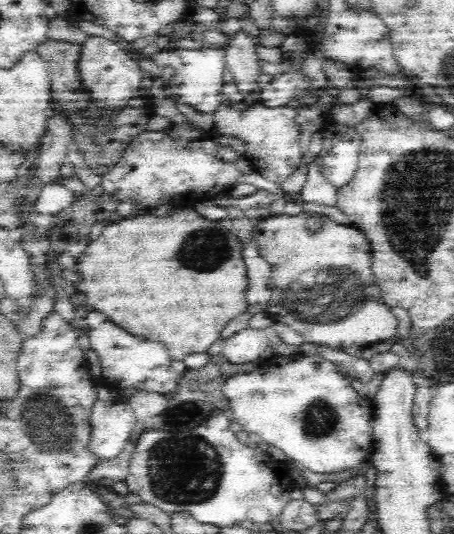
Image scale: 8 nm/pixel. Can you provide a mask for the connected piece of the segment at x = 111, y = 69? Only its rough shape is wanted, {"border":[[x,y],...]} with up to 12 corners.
{"border":[[97,35],[79,69],[92,96],[112,110],[139,90],[141,70],[118,43]]}

